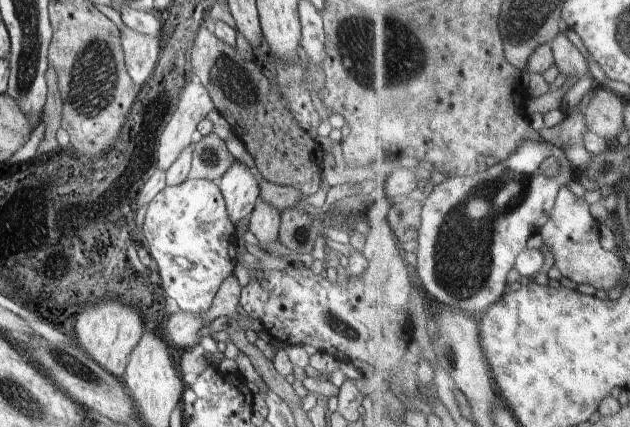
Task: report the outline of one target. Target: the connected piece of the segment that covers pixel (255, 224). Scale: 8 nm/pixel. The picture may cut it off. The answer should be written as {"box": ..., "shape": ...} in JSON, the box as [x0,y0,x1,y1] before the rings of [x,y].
{"box":[249,198,281,244],"shape":[[[259,198],[249,215],[249,230],[256,236],[259,244],[268,244],[279,240],[281,211]]]}

